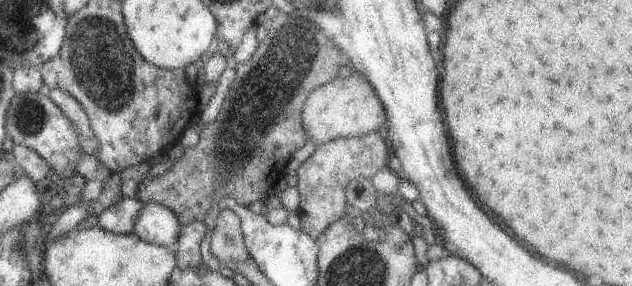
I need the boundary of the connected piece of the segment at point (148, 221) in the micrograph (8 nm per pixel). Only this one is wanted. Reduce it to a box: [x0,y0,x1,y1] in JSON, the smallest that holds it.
[134,204,183,248]

